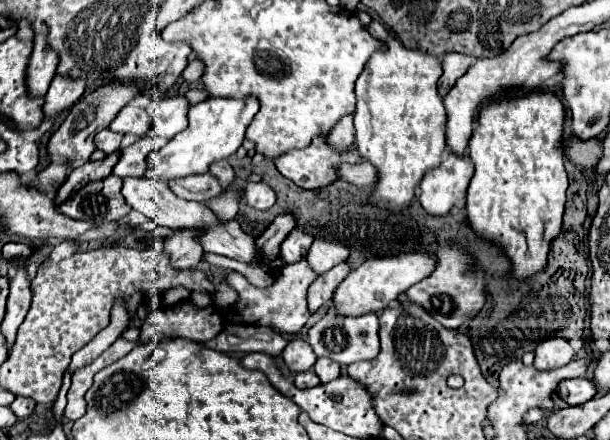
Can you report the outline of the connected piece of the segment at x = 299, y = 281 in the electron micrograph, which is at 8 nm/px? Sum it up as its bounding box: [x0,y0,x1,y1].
[223,259,317,333]

